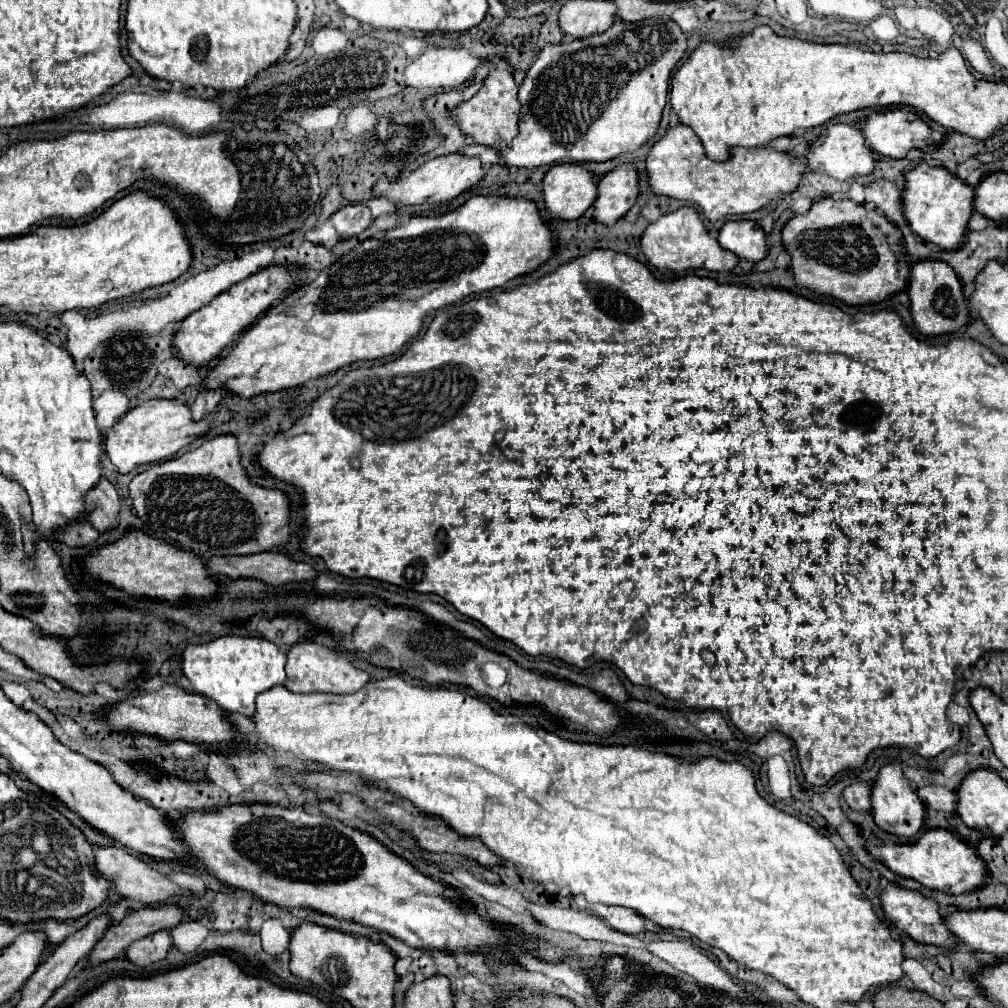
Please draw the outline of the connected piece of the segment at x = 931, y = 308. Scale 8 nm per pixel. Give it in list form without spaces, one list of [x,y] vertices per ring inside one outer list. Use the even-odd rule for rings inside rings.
[[[937,260],[917,262],[911,270],[909,298],[911,298],[911,316],[921,334],[927,336],[941,336],[947,332],[953,334],[971,322],[971,312],[963,296],[961,280],[953,272],[953,268],[949,268],[949,264],[945,262]]]

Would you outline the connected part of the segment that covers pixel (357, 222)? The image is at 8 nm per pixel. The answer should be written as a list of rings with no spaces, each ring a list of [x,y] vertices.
[[[367,204],[341,206],[329,220],[333,222],[333,226],[337,228],[337,232],[343,238],[357,236],[373,224],[373,216],[371,216],[371,210],[369,210]]]

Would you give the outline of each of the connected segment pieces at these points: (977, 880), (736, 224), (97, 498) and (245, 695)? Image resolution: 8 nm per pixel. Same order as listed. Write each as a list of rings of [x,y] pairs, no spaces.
[[[941,828],[927,830],[911,844],[901,844],[893,840],[867,840],[865,848],[877,862],[883,862],[897,876],[917,880],[929,890],[963,894],[979,888],[983,884],[983,878],[987,876],[985,862],[977,856],[977,852],[969,844],[959,840],[955,834]]]
[[[731,220],[727,222],[717,236],[719,244],[741,260],[759,262],[767,256],[767,240],[763,228],[755,220]]]
[[[103,478],[97,488],[93,488],[87,498],[89,500],[89,508],[91,508],[91,514],[89,514],[89,524],[95,526],[99,532],[111,532],[119,526],[119,510],[121,510],[121,504],[119,504],[119,494],[115,490],[115,486]]]
[[[221,636],[209,644],[187,646],[181,666],[195,692],[209,696],[227,712],[239,712],[251,718],[257,694],[285,682],[285,662],[287,656],[265,638]]]

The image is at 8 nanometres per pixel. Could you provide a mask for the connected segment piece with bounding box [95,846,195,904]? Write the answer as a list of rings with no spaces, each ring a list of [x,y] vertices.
[[[113,846],[95,848],[95,858],[97,858],[97,872],[103,874],[105,878],[113,880],[113,890],[117,894],[121,894],[123,898],[139,900],[139,902],[145,902],[145,904],[159,904],[159,902],[165,902],[167,898],[173,898],[173,896],[191,896],[191,894],[195,894],[195,892],[191,892],[187,888],[177,886],[165,874],[153,870],[141,858],[131,856],[123,848],[113,848]]]

